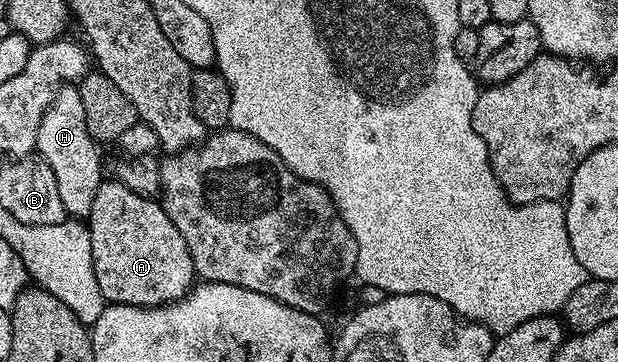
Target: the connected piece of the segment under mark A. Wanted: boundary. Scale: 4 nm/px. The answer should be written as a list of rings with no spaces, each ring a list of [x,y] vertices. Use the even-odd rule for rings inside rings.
[[[102,180],[91,202],[87,218],[90,235],[91,257],[94,259],[96,282],[106,302],[113,307],[140,307],[152,309],[154,305],[167,305],[185,296],[195,284],[195,274],[187,243],[175,231],[175,223],[167,219],[165,209],[154,198],[135,195],[122,181]]]

